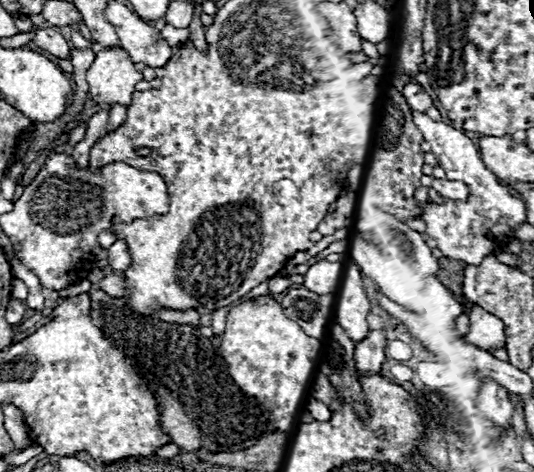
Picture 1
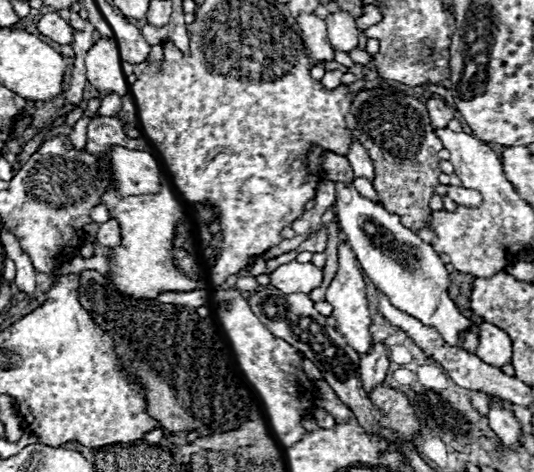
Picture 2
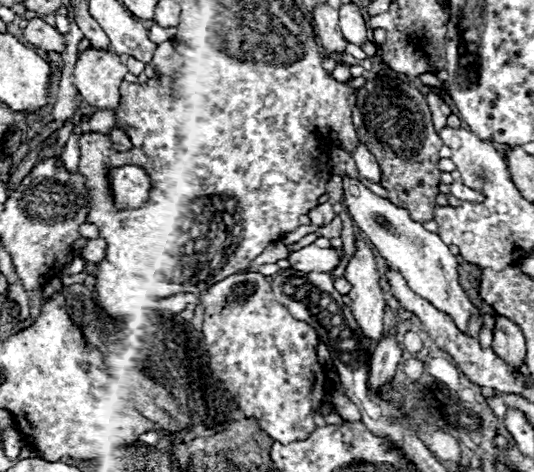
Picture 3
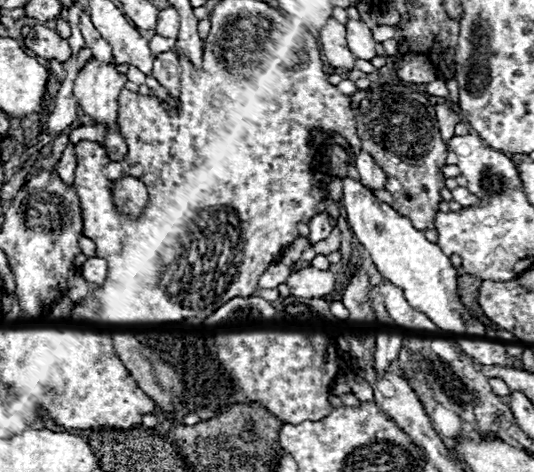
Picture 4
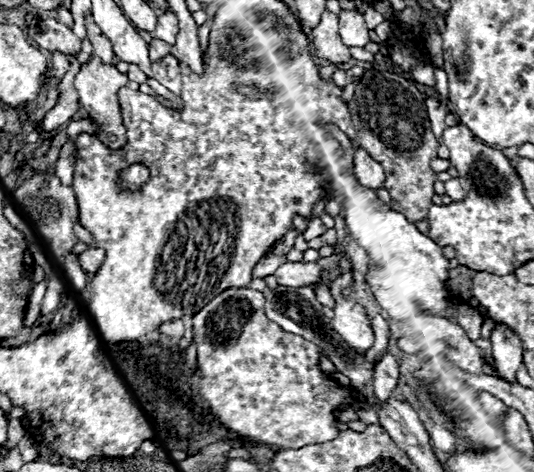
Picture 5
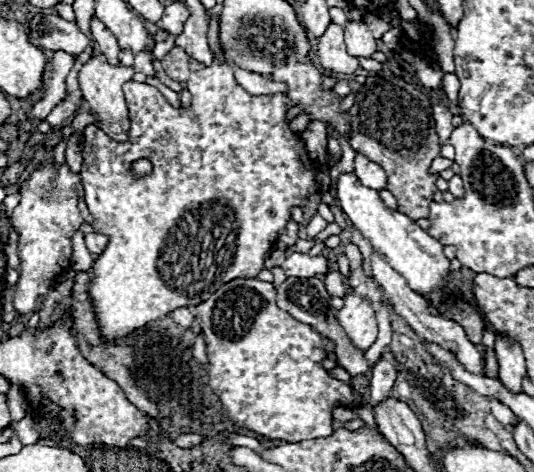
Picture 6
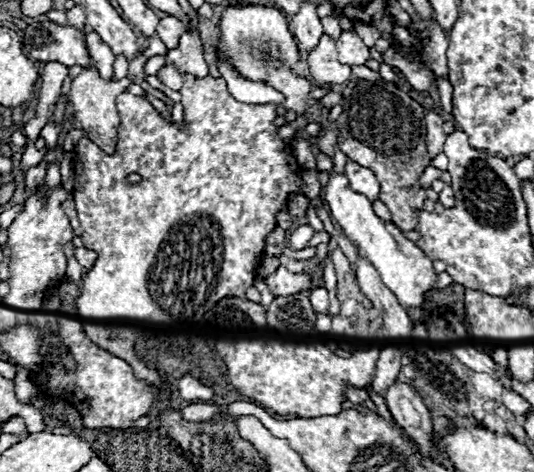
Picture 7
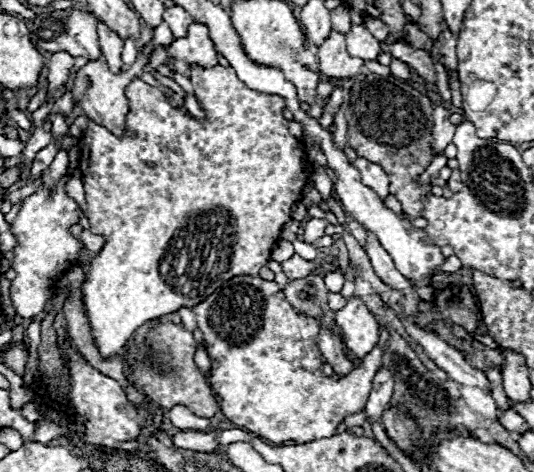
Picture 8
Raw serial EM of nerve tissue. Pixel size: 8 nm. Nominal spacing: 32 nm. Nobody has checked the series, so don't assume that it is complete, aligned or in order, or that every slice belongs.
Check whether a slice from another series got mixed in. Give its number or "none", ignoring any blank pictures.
none

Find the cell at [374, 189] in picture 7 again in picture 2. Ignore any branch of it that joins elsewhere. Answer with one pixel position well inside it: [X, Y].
[363, 167]

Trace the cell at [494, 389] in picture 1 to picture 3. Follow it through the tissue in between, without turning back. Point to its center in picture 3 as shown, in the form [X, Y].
[524, 435]

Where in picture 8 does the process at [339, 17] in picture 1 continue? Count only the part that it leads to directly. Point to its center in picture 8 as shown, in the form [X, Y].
[334, 63]

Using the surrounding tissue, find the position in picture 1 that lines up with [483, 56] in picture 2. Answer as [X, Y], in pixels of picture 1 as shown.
[458, 39]

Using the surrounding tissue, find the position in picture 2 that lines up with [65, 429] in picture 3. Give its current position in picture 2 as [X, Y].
[69, 415]

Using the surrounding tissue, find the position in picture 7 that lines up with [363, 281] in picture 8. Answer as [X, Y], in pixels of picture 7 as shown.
[349, 298]

